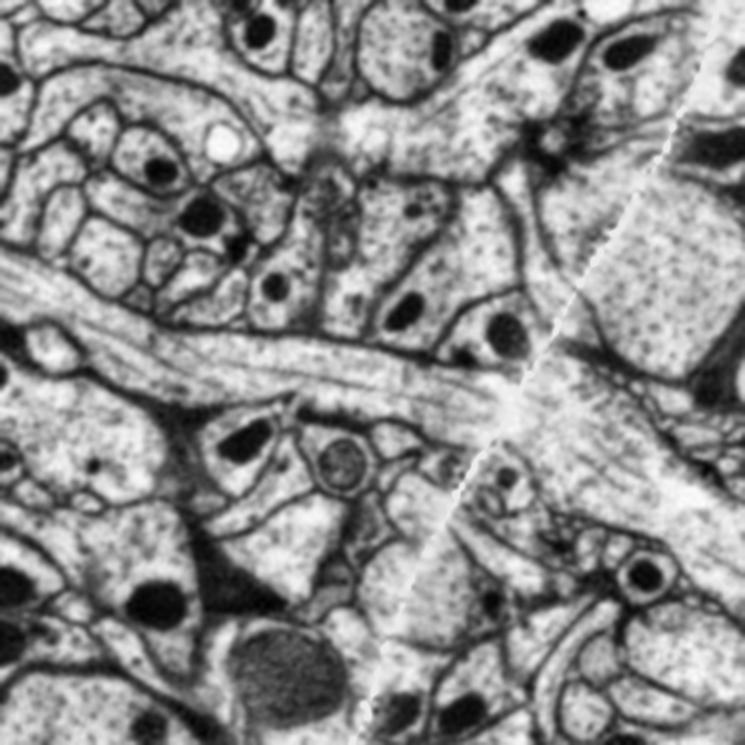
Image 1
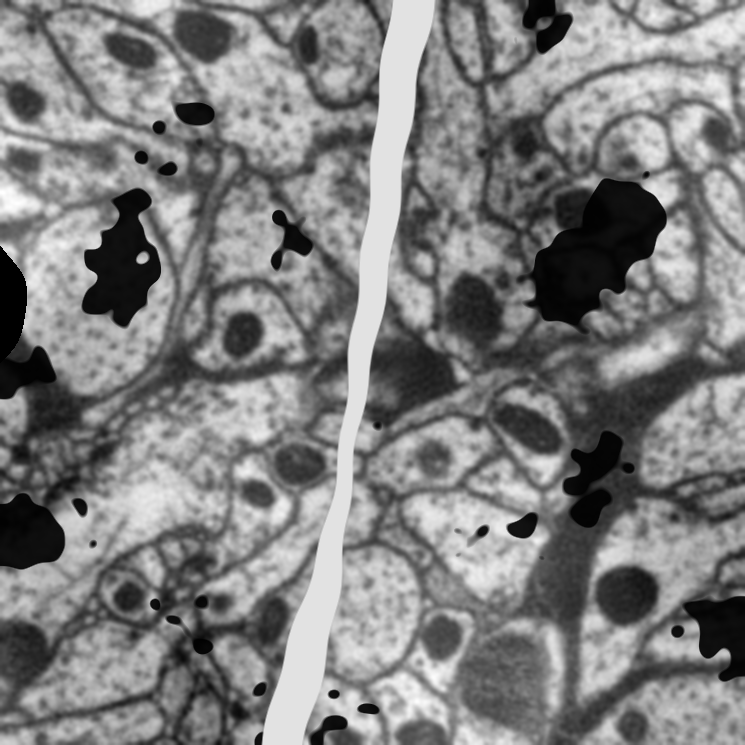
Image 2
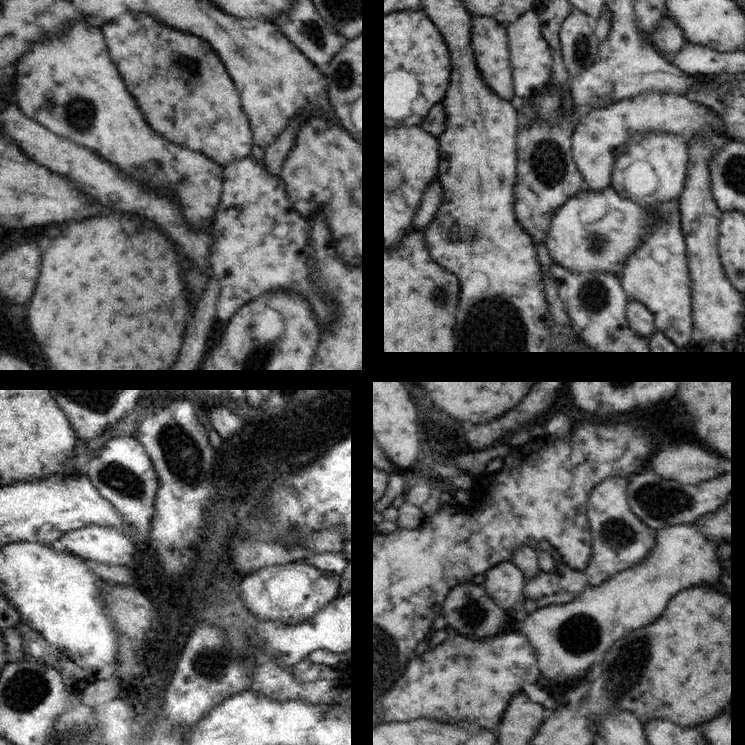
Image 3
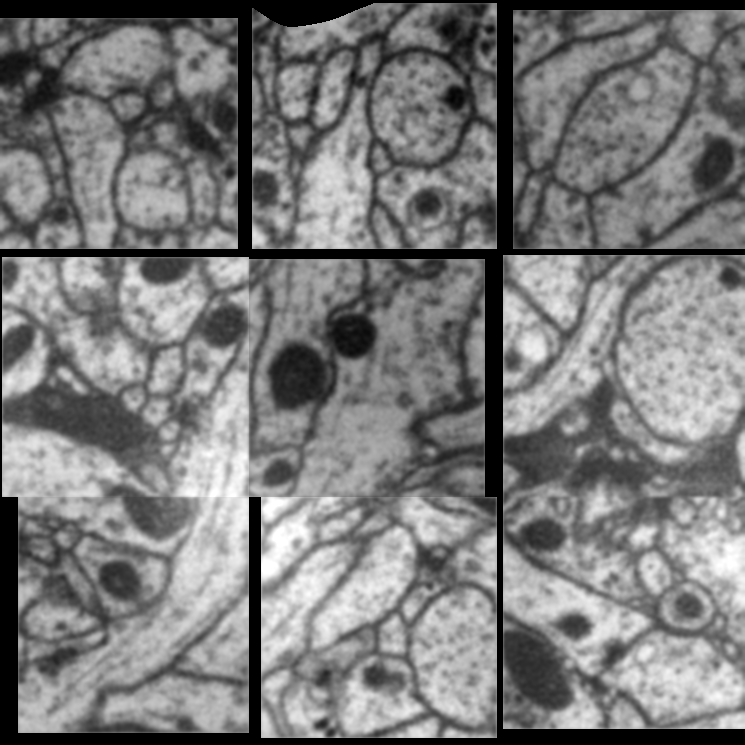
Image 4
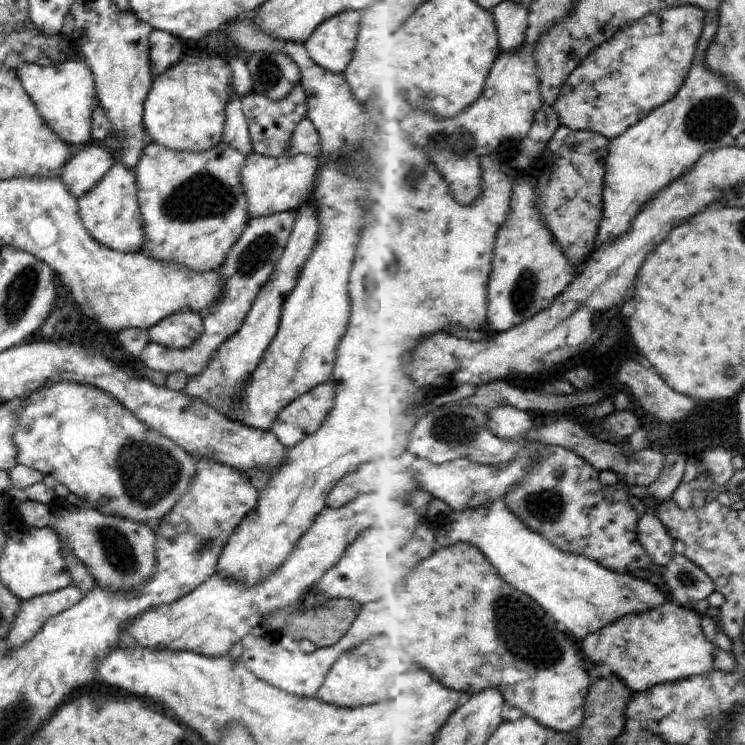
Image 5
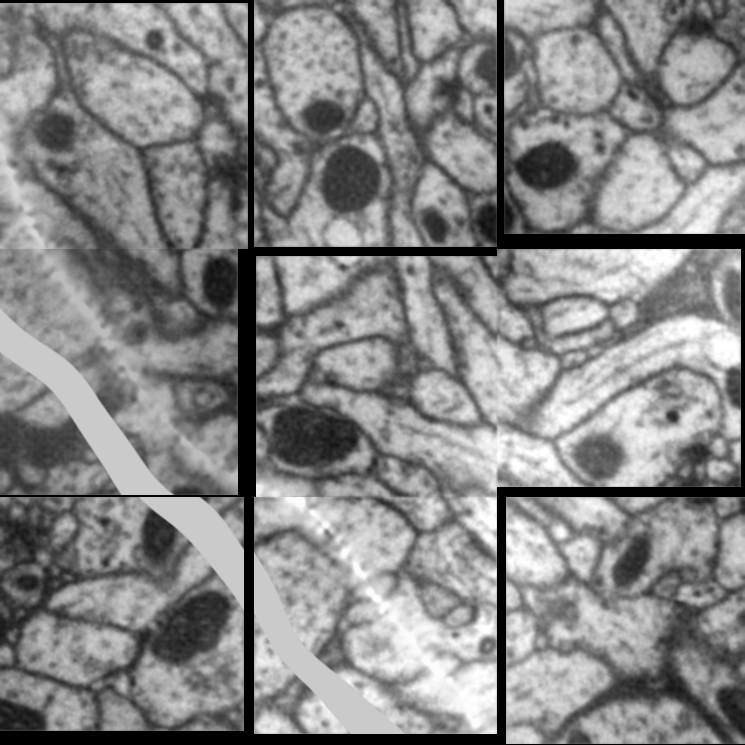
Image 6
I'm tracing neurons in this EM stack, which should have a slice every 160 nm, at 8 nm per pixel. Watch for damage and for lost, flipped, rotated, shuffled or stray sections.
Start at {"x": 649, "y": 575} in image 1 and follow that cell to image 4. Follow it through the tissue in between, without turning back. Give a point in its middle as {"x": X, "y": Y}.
{"x": 688, "y": 608}

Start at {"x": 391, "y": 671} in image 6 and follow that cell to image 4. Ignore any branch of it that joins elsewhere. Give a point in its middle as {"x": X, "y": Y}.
{"x": 380, "y": 694}

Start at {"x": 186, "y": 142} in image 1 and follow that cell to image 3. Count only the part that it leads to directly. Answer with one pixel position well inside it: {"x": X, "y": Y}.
{"x": 598, "y": 136}

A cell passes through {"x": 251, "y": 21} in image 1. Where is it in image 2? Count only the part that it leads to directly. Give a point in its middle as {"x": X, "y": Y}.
{"x": 509, "y": 38}

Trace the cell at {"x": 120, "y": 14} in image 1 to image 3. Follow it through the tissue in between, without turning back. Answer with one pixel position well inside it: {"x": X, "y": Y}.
{"x": 692, "y": 60}

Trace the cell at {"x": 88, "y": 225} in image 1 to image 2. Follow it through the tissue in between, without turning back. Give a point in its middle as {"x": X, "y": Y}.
{"x": 670, "y": 246}

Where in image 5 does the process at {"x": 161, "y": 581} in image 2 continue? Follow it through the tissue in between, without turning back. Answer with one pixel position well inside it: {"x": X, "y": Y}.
{"x": 657, "y": 541}

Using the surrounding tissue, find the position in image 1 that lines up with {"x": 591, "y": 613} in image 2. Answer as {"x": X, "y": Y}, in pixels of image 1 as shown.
{"x": 195, "y": 621}

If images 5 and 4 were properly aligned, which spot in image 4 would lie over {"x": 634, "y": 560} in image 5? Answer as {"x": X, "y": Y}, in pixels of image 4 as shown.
{"x": 645, "y": 592}

